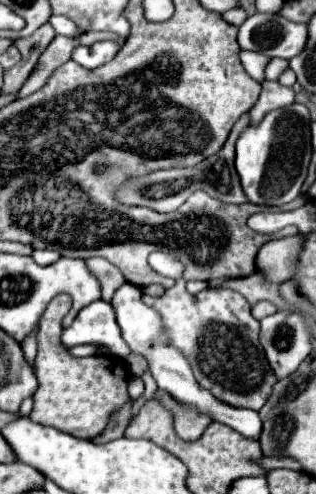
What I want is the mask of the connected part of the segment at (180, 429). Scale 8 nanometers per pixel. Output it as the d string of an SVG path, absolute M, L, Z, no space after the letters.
M157 390L155 398L159 398L161 403L167 408L174 416L174 427L177 435L185 441L195 441L199 438L199 434L203 432L205 426L211 424L209 418L199 416L195 409L181 406L179 402L175 402L169 394Z

